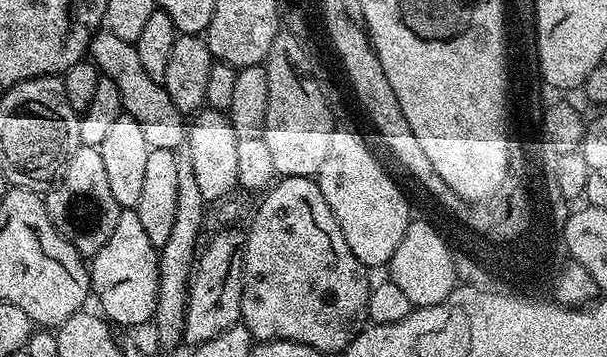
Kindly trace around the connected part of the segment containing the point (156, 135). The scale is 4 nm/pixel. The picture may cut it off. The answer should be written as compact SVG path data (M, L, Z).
M106 31L96 32L91 38L89 57L94 61L100 74L113 79L117 91L121 91L123 112L141 126L145 143L149 143L152 149L179 151L184 148L189 128L188 122L183 122L186 121L185 115L175 106L173 99L169 99L162 84L145 75L145 67L141 67L141 59L132 42L117 39L117 35Z

